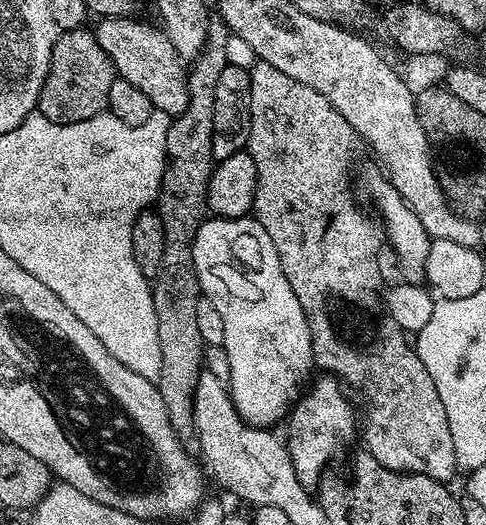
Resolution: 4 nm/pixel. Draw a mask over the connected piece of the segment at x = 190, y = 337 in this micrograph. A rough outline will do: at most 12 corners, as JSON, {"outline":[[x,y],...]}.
{"outline":[[211,18],[170,122],[156,202],[156,384],[184,443],[205,343],[192,247],[206,219],[215,91],[230,32]]}

